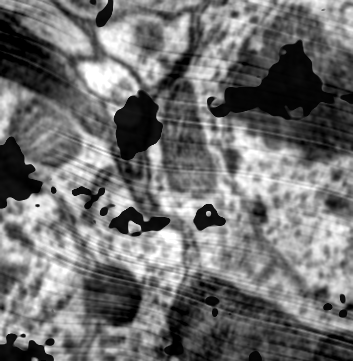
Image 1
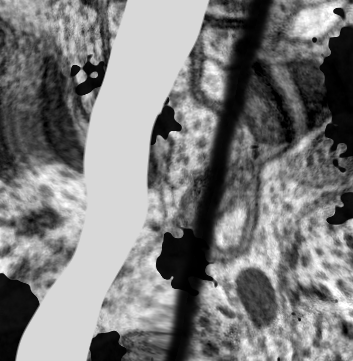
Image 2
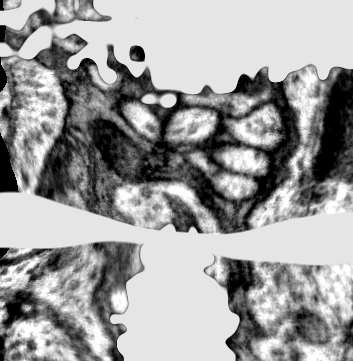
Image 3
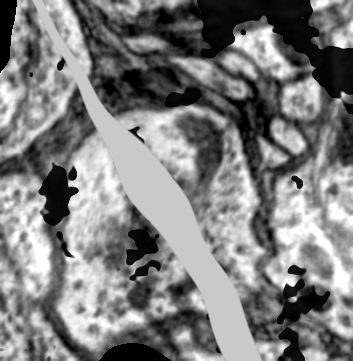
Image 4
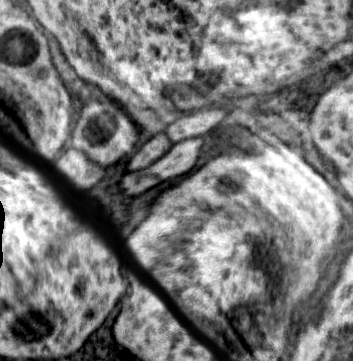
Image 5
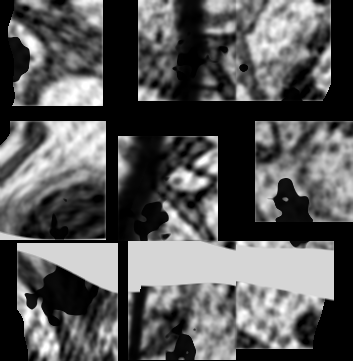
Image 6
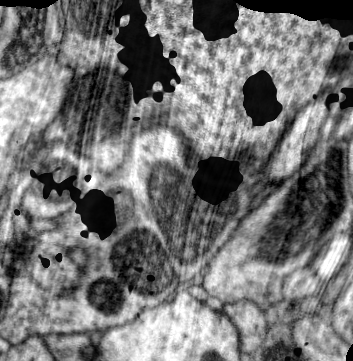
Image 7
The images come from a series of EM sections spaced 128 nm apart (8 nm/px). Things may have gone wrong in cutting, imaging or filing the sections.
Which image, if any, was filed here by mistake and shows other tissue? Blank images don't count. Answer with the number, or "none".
7

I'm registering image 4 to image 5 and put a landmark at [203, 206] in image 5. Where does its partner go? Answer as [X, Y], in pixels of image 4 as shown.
[218, 147]

